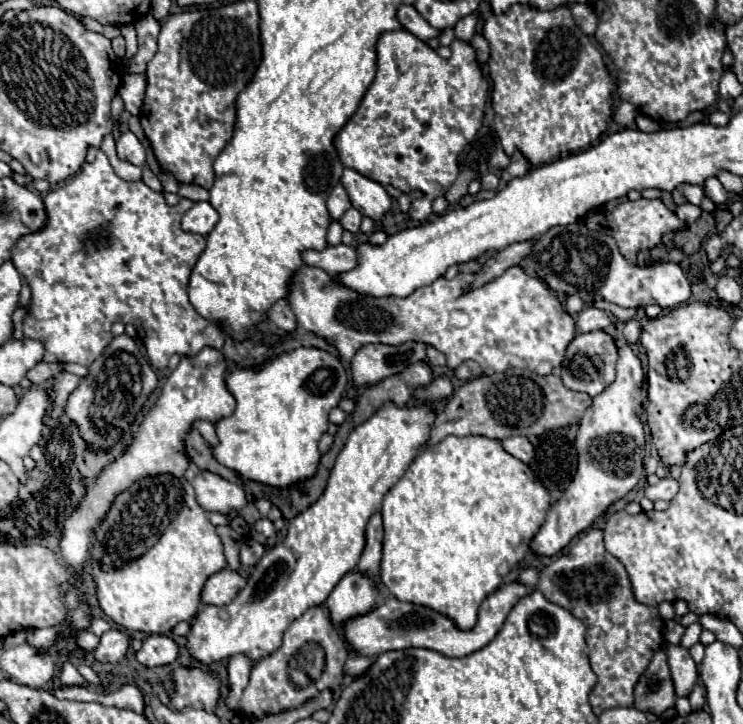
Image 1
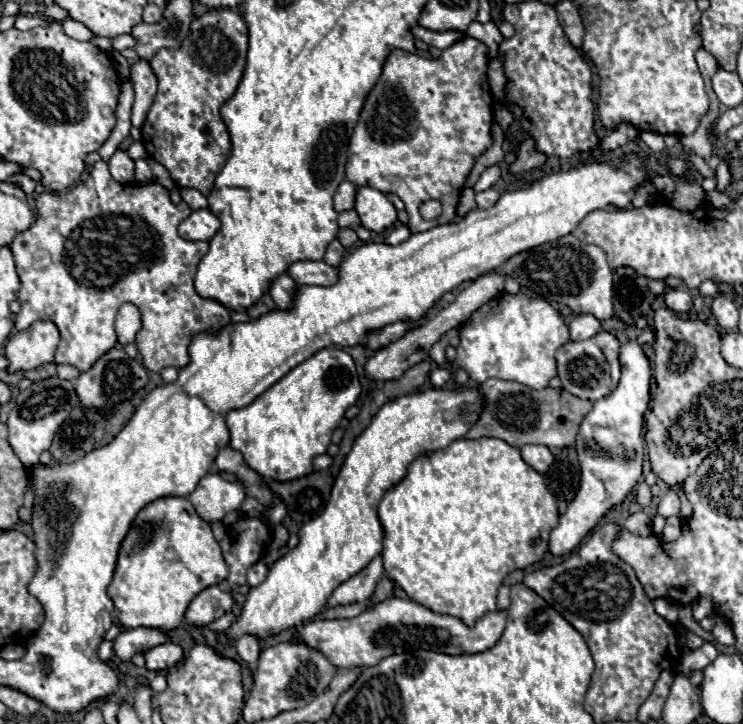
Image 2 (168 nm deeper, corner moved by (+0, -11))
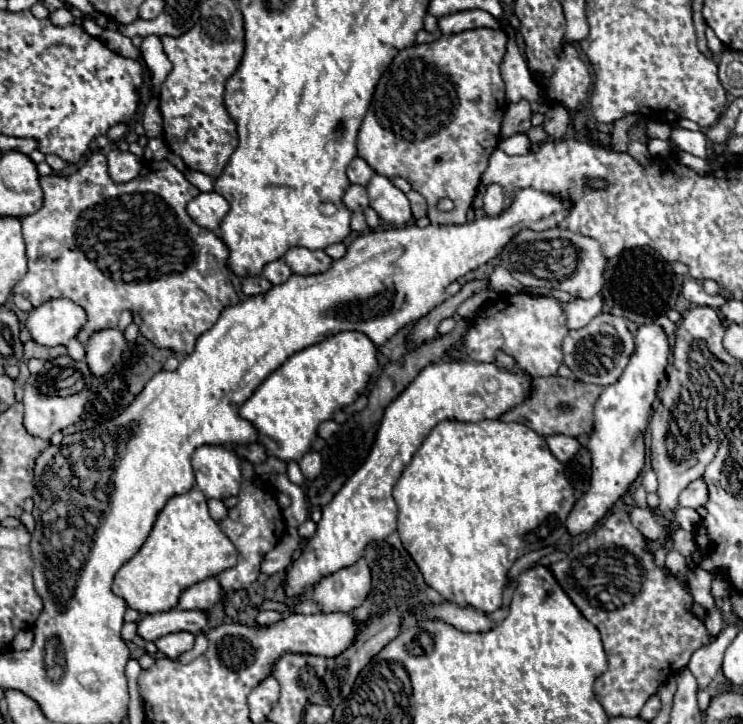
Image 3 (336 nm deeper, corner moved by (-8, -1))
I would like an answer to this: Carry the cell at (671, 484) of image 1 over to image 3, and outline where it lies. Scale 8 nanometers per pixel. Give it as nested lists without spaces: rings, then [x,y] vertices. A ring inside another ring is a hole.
[[[694,480],[694,482],[690,482],[690,486],[686,490],[682,490],[682,494],[678,498],[678,506],[700,508],[706,504],[706,498],[708,498],[708,488],[706,488],[704,480]]]

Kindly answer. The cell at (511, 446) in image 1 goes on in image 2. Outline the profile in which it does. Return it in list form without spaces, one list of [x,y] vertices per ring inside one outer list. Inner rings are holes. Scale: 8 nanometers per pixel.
[[[522,446],[522,458],[538,472],[546,472],[554,462],[554,454],[546,446]]]

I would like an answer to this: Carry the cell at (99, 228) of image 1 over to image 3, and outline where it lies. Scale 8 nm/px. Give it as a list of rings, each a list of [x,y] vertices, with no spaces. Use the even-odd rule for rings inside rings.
[[[94,152],[72,176],[44,176],[40,186],[44,190],[42,208],[22,218],[28,272],[14,286],[14,292],[28,292],[34,308],[54,298],[70,298],[82,306],[88,320],[78,334],[78,342],[86,344],[90,334],[116,328],[124,310],[138,310],[138,302],[150,302],[150,342],[174,354],[190,354],[196,338],[214,326],[220,312],[240,302],[226,268],[228,250],[224,242],[186,214],[186,204],[200,194],[198,188],[168,160],[150,162],[138,178],[118,184],[110,180],[106,156]]]

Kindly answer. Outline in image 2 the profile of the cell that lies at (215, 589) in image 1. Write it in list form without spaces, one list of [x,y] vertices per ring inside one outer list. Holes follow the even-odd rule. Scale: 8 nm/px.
[[[210,586],[204,588],[190,604],[188,610],[184,614],[184,618],[194,624],[194,626],[206,626],[212,624],[214,620],[218,620],[222,614],[226,614],[228,610],[232,610],[234,600],[228,592],[220,590],[218,586]]]

